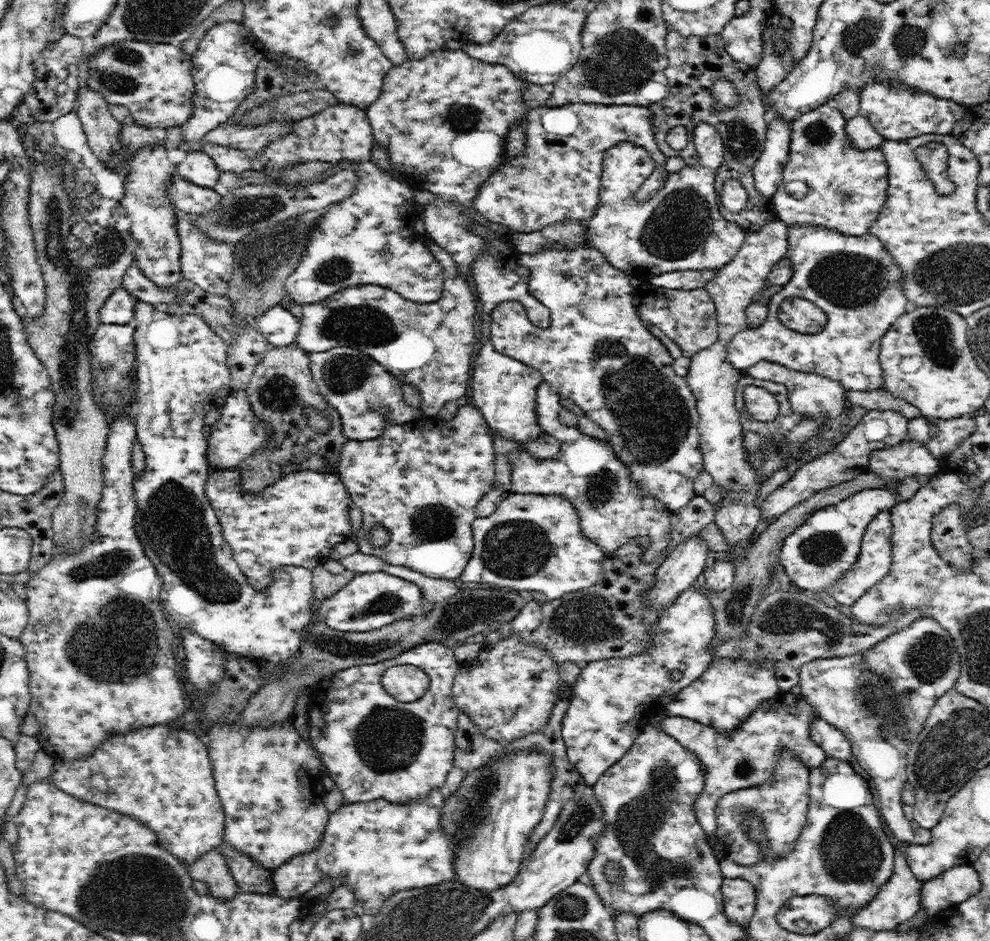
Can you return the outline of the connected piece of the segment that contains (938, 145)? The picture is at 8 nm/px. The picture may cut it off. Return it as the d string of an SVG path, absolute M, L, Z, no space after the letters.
M933 141L918 146L914 154L922 169L928 173L934 189L939 196L950 196L954 192L955 184L948 178L947 160L948 151L943 142Z

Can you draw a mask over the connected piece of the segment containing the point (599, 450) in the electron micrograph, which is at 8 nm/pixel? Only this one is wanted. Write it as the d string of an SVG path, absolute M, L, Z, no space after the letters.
M546 381L538 385L536 397L536 414L541 430L560 441L560 450L554 458L540 459L532 453L528 453L526 448L514 449L509 455L509 463L512 470L511 487L515 493L534 495L560 495L570 499L574 505L578 517L580 517L580 530L588 540L600 545L604 554L618 550L624 546L634 536L649 536L650 540L650 558L646 562L660 559L660 554L668 542L670 542L670 514L671 510L664 503L645 496L635 485L632 479L632 473L625 464L616 458L614 449L609 441L603 441L593 436L587 436L582 433L577 426L567 426L560 423L558 419L558 409L561 407L561 397L557 392L551 390Z

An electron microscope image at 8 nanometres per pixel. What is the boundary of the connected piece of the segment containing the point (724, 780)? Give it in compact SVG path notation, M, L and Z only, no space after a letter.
M778 690L776 696L760 702L746 722L735 731L724 733L724 736L711 726L684 717L666 717L662 721L660 727L663 731L676 739L686 751L694 753L704 765L704 790L696 797L695 806L698 824L708 838L715 836L715 813L719 800L739 788L758 786L772 780L774 766L785 749L810 769L818 768L826 760L824 750L811 740L810 722L816 718L816 710L802 695Z

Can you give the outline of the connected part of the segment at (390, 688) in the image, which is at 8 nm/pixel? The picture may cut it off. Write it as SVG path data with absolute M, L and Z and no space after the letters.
M414 665L392 666L381 680L386 693L404 703L419 700L430 686L426 671Z

